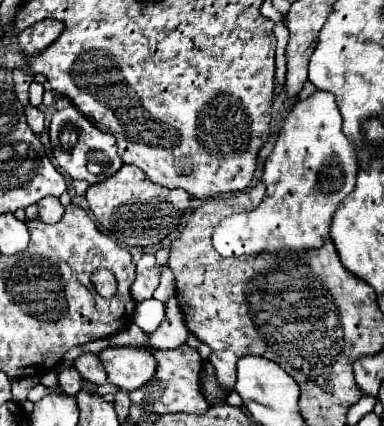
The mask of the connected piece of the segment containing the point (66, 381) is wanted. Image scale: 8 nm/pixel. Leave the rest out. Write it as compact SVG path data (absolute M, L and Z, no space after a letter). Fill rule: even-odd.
M72 368L60 370L60 374L58 374L58 382L60 382L62 390L66 394L70 394L70 396L74 396L80 390L80 380L82 380L82 376L76 370L72 370Z

